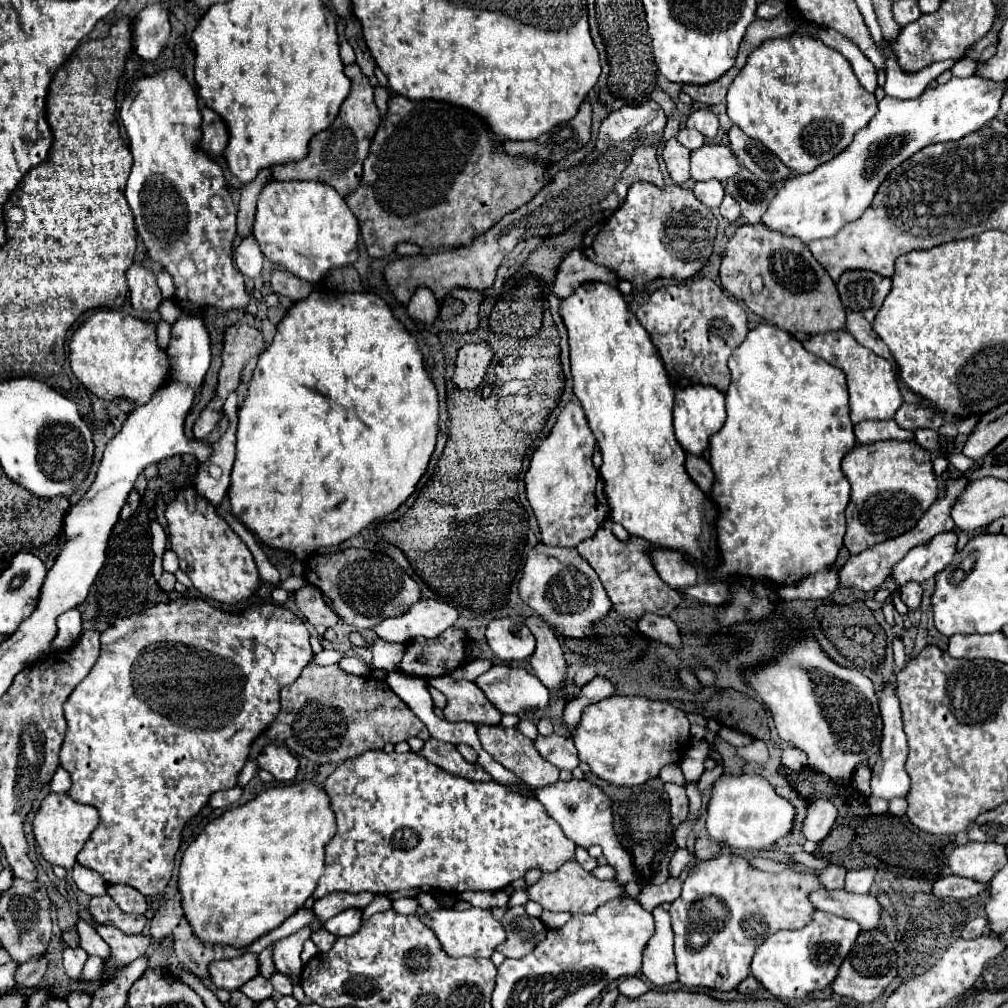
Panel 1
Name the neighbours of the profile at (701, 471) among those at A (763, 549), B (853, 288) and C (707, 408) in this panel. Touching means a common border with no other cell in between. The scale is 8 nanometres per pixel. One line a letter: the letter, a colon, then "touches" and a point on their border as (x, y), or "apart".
A: touches (713, 476)
B: apart
C: touches (694, 454)

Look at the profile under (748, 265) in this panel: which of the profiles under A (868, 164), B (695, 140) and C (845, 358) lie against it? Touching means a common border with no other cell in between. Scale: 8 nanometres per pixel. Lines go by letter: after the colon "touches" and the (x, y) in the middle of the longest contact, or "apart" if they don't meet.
A: touches (783, 233)
B: apart
C: touches (828, 332)

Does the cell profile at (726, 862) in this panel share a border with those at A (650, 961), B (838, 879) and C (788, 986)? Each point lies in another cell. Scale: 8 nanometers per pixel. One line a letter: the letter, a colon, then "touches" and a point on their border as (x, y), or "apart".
A: touches (673, 944)
B: touches (817, 879)
C: touches (774, 934)

